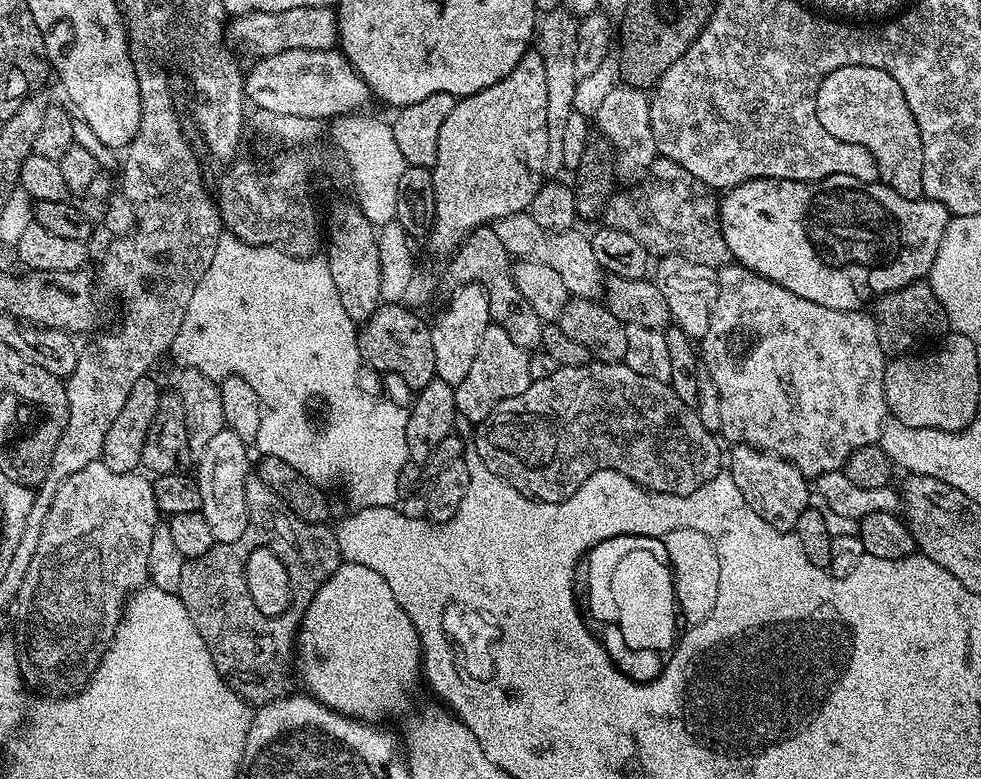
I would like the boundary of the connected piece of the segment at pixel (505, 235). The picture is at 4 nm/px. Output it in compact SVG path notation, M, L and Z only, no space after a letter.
M527 212L506 214L506 218L495 221L494 229L501 249L507 251L516 260L533 260L542 262L542 266L550 266L557 274L562 274L562 282L566 286L569 297L581 296L587 300L596 300L602 292L602 270L598 266L598 258L594 258L592 241L579 230L570 232L547 232L530 218Z

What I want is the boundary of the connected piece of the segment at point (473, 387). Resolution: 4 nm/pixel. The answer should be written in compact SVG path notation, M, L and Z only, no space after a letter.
M489 323L488 329L482 334L482 342L478 342L478 354L474 354L474 363L470 365L470 370L466 373L466 378L458 382L456 389L456 411L461 417L469 420L472 426L481 424L506 398L514 398L522 394L532 384L530 371L527 369L529 353L525 349L514 346L510 342L510 334L499 324Z

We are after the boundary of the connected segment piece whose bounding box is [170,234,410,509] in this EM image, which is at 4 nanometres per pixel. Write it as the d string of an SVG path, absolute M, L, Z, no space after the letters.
M228 234L221 235L220 241L218 242L218 250L214 250L214 258L210 262L209 268L206 270L206 274L202 274L202 282L198 282L198 286L194 286L194 294L190 298L190 306L186 306L186 318L182 318L182 330L178 330L178 334L174 338L172 347L170 349L171 355L176 355L176 364L183 366L185 368L193 368L194 370L201 371L206 378L213 380L215 382L221 382L226 379L227 376L241 376L246 382L250 384L257 391L258 398L263 405L263 416L261 418L261 426L258 427L258 434L255 438L255 447L260 447L259 450L263 455L273 456L274 458L282 458L282 462L290 462L290 466L294 466L294 470L298 470L303 474L303 476L310 477L311 480L317 482L325 482L324 480L341 480L344 483L344 488L348 491L348 496L350 499L356 503L355 507L357 509L362 508L390 508L393 507L401 499L402 491L400 492L400 475L404 472L404 467L409 467L410 461L408 458L408 447L406 446L406 422L408 421L408 408L403 408L398 406L394 402L390 402L386 398L379 398L380 400L375 400L372 396L367 396L362 389L356 385L356 371L362 368L362 361L360 359L360 351L356 345L356 334L358 331L357 325L351 320L346 314L346 310L342 306L342 301L338 298L338 290L334 286L334 278L330 274L328 269L327 259L320 258L305 258L300 259L297 256L288 255L284 249L280 247L264 247L262 245L252 245L242 241L239 235Z

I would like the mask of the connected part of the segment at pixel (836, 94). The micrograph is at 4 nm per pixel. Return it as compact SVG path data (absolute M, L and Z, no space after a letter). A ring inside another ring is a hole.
M842 66L834 70L818 86L816 95L816 113L818 122L826 129L826 134L838 138L842 142L861 144L865 153L876 163L876 172L879 183L885 184L894 194L902 198L918 200L924 196L924 151L922 150L922 138L918 130L918 124L914 118L908 100L902 94L902 86L890 73L874 66Z

